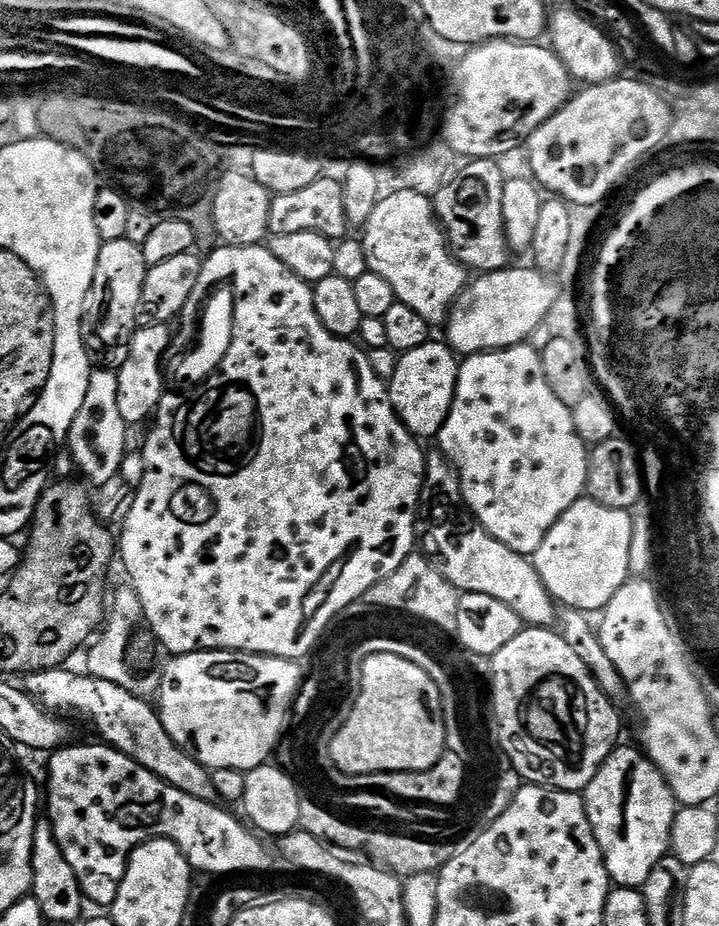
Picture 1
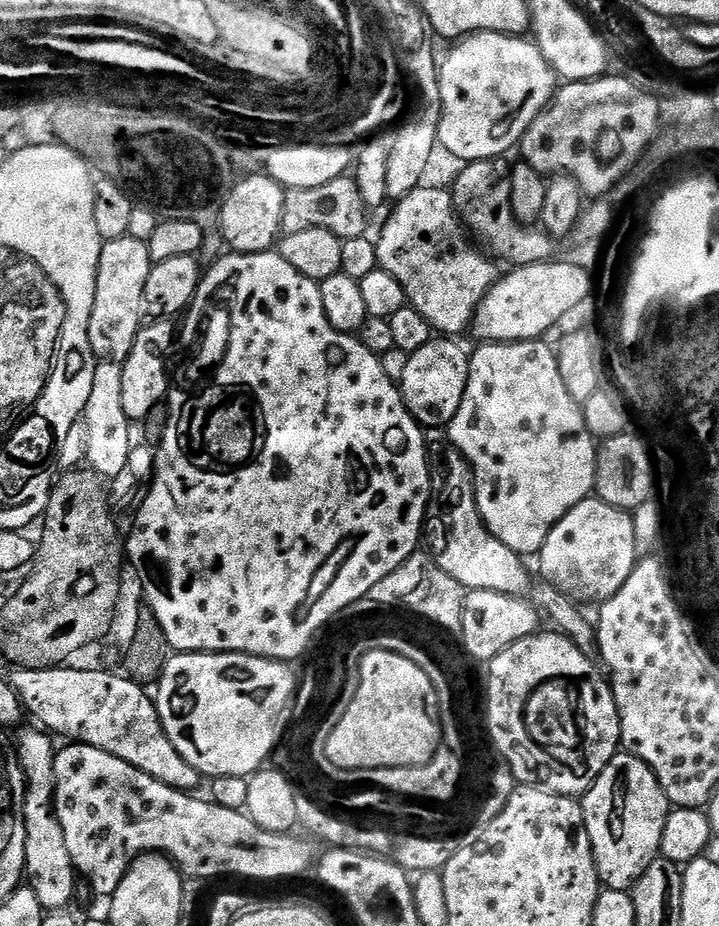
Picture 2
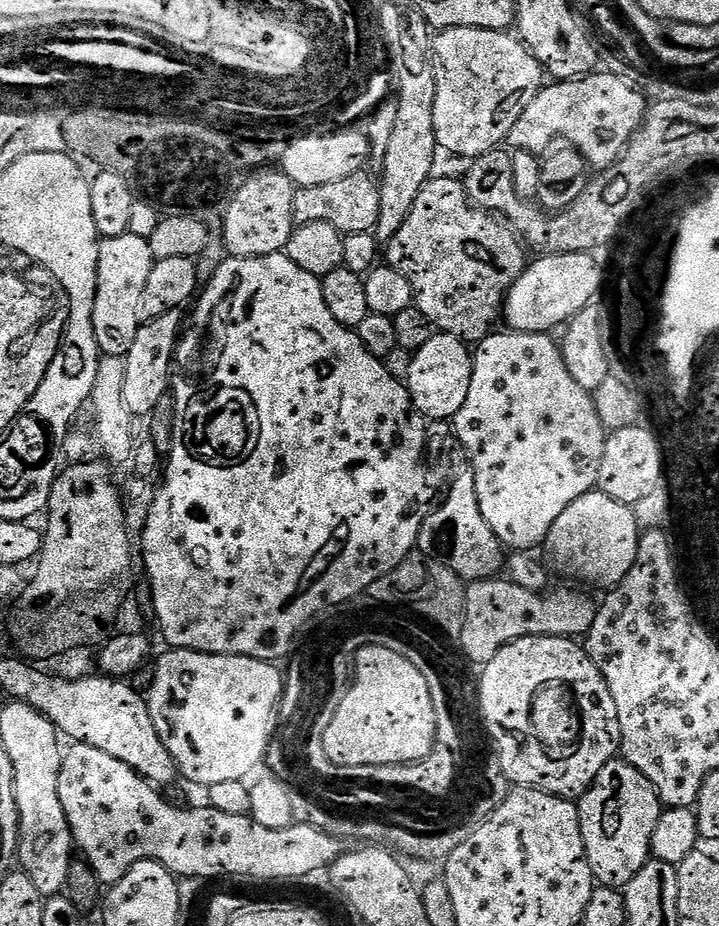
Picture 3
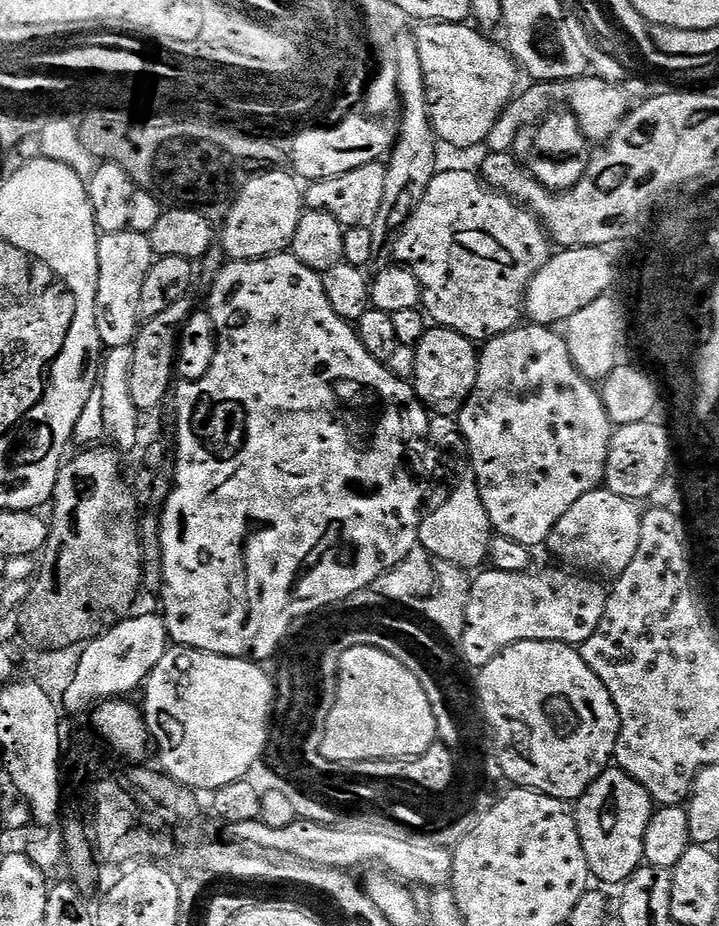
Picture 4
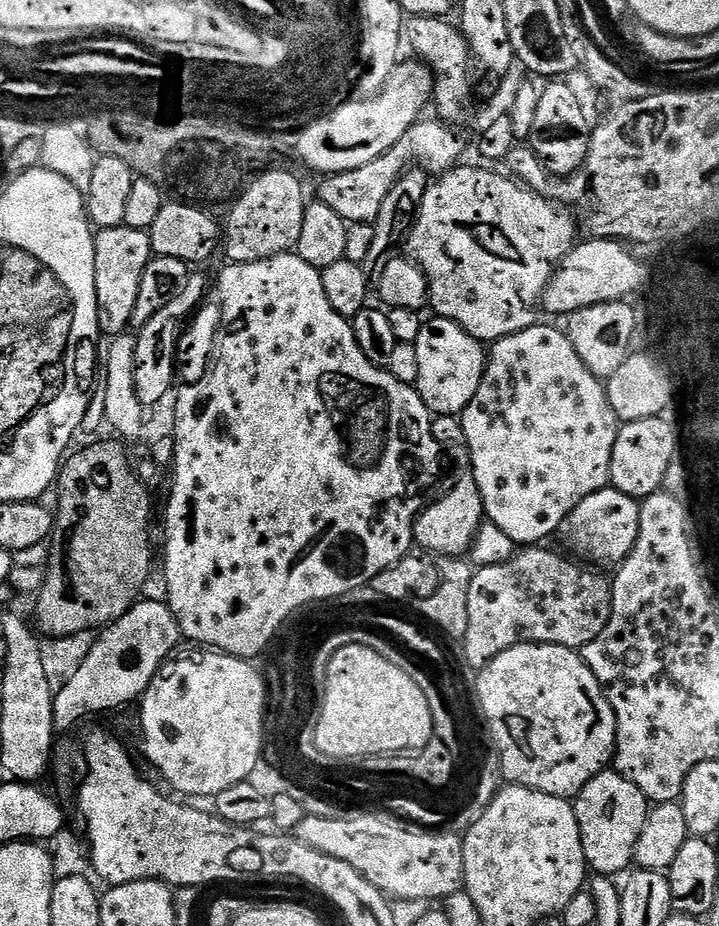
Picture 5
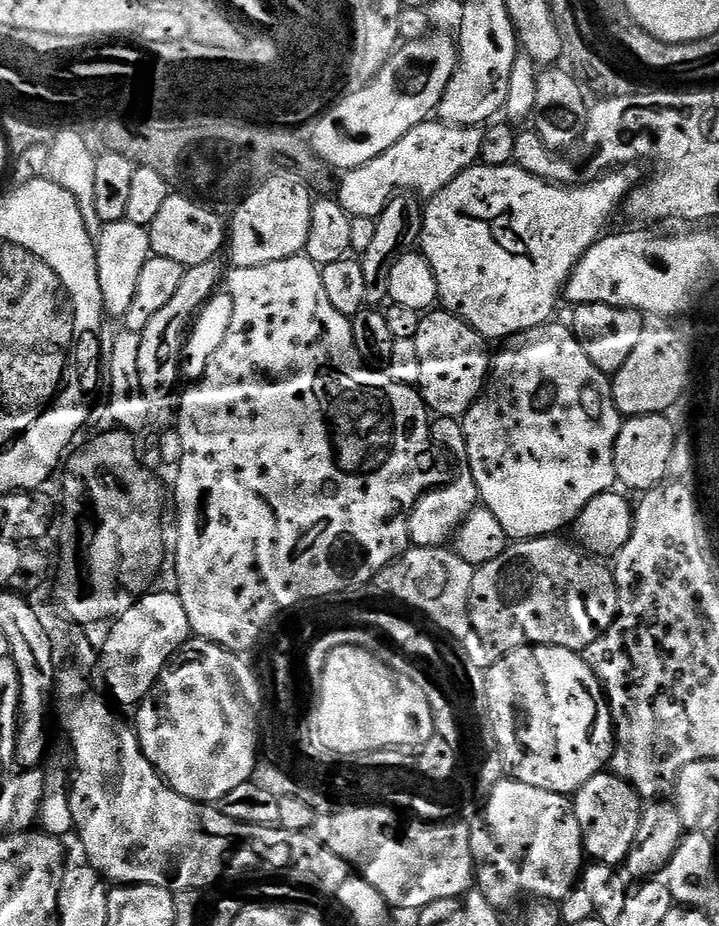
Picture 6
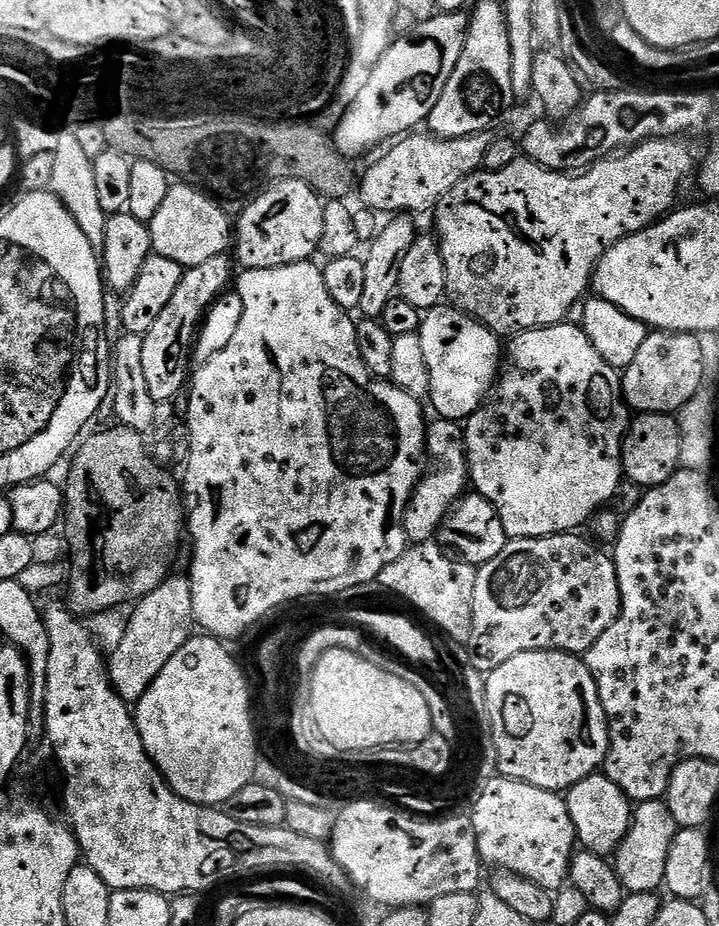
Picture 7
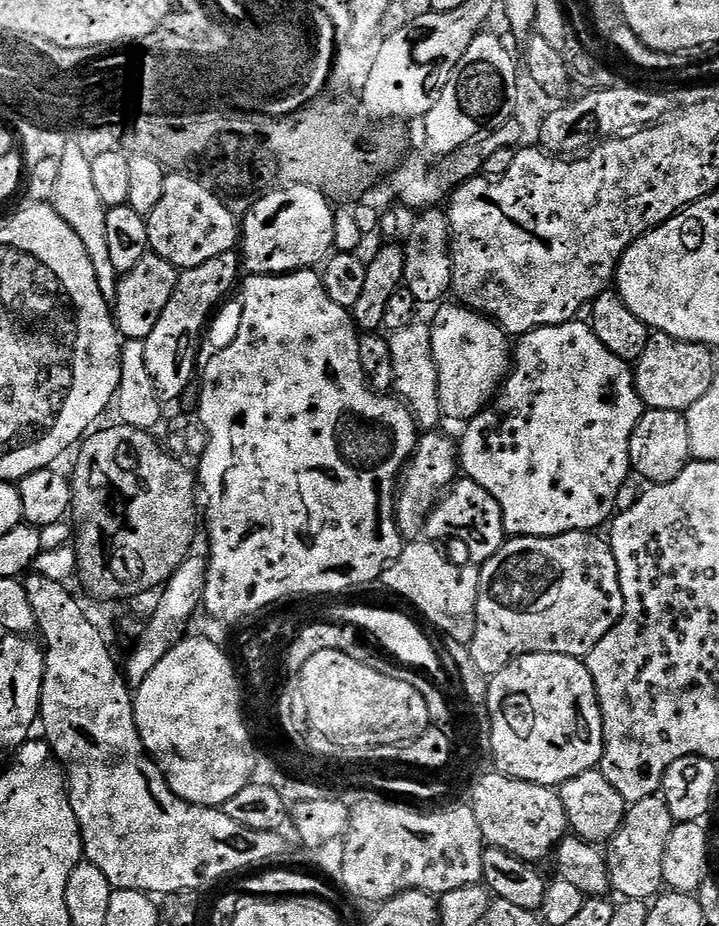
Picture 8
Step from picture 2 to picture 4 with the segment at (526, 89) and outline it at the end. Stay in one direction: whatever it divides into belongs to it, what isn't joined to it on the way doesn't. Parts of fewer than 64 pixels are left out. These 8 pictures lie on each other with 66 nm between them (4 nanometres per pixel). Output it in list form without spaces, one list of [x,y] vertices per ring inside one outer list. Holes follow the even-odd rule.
[[[428,23],[432,24],[415,29],[414,35],[428,87],[432,129],[453,149],[472,150],[475,144],[485,143],[495,123],[509,111],[508,103],[520,84],[522,68],[503,43],[487,40],[487,35],[471,23]]]

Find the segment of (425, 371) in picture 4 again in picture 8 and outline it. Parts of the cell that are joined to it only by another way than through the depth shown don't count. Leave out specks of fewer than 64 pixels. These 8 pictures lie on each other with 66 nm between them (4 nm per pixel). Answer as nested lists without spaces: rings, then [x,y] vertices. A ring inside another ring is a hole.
[[[459,302],[448,303],[441,303],[430,319],[438,402],[447,419],[449,416],[452,420],[467,422],[484,411],[500,391],[514,364],[514,348],[508,333],[495,320],[488,319],[481,312],[473,312]]]

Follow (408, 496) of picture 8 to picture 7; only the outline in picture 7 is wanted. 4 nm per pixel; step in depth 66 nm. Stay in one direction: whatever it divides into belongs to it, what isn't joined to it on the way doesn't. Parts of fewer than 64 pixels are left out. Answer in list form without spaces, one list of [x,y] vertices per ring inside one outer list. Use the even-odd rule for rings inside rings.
[[[433,419],[426,428],[426,452],[429,457],[440,460],[436,469],[425,471],[420,483],[408,499],[408,508],[404,511],[404,532],[409,541],[426,544],[440,531],[445,518],[470,484],[468,457],[464,446],[464,429],[455,420]]]

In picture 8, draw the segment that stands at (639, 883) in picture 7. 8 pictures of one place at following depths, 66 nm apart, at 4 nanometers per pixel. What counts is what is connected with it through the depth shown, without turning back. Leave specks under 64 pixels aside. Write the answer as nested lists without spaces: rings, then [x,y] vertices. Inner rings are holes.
[[[663,795],[642,798],[642,802],[627,805],[622,826],[606,848],[613,893],[617,892],[624,900],[645,902],[661,895],[665,887],[662,858],[666,858],[666,842],[670,842],[673,827],[670,806],[666,806]]]

